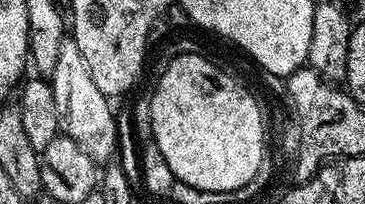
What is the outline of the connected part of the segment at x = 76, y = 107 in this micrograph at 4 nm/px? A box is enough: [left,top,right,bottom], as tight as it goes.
[50,41,116,163]

